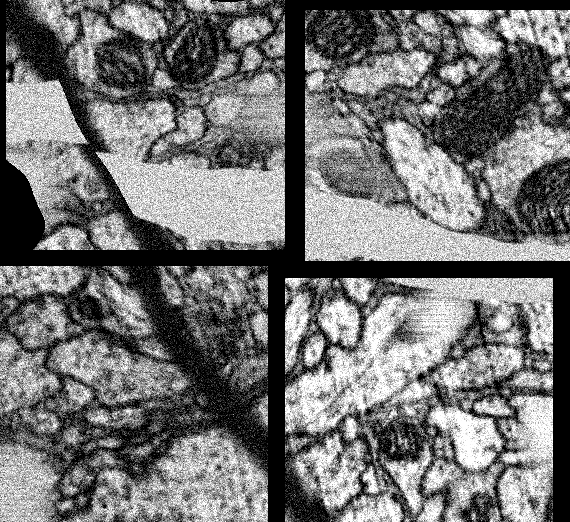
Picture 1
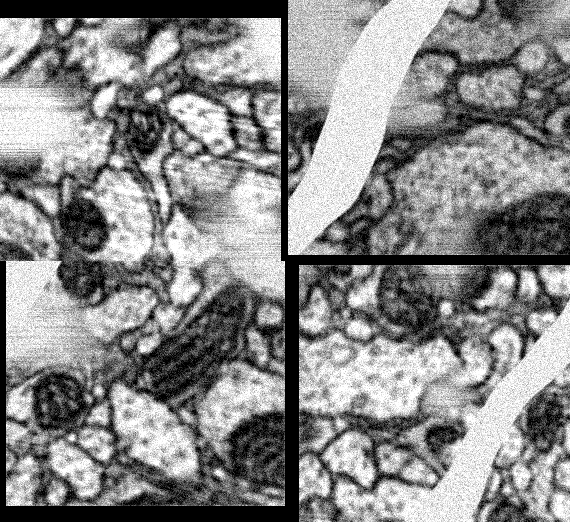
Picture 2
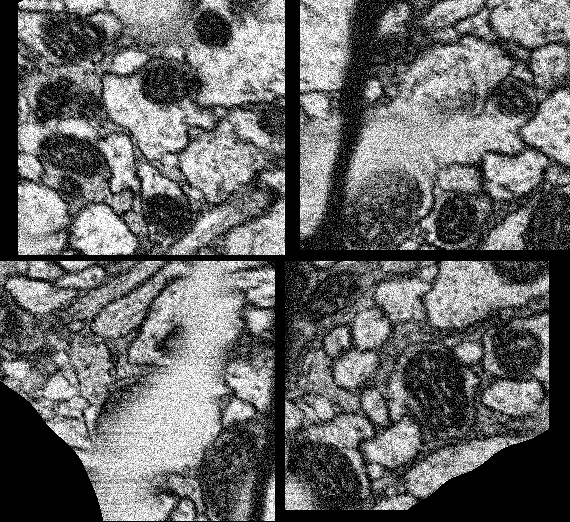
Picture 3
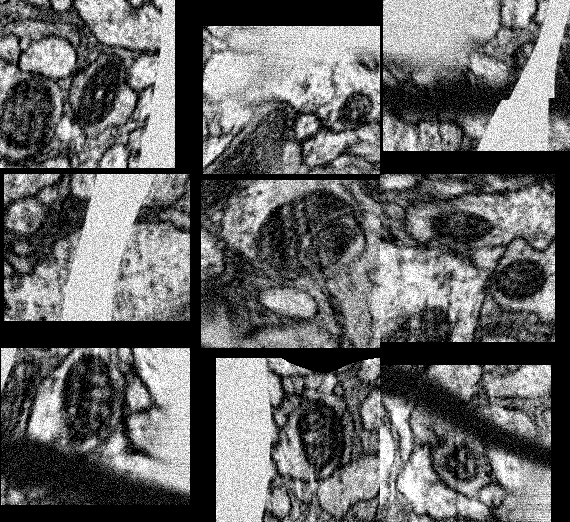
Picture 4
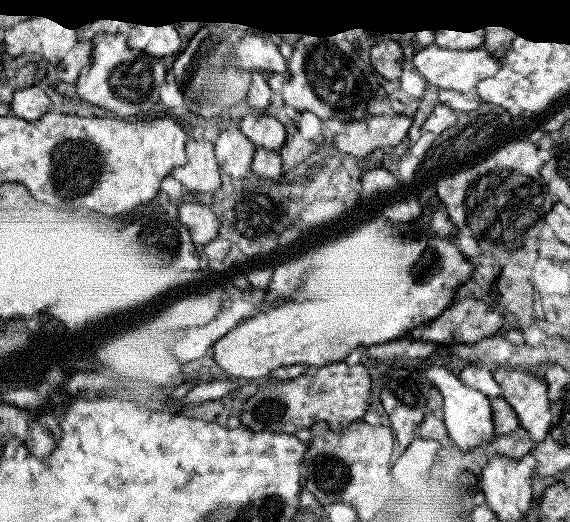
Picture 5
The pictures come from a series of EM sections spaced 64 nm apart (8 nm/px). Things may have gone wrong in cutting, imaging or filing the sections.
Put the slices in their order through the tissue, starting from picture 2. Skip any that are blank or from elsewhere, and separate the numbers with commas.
2, 4, 1, 5, 3

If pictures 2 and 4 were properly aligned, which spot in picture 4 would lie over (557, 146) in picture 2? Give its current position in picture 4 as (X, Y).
(415, 253)

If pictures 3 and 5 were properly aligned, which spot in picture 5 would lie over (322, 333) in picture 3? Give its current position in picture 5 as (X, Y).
(281, 182)

